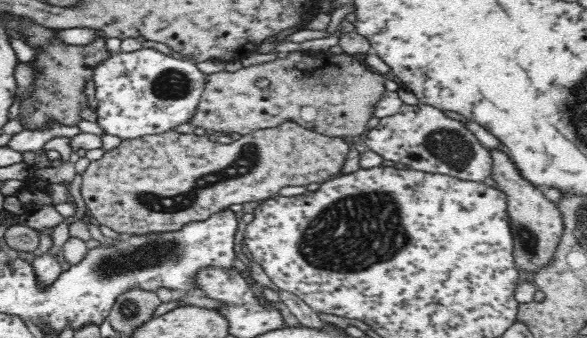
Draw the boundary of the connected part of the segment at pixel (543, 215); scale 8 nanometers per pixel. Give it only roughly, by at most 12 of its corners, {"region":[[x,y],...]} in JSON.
{"region":[[490,149],[492,179],[506,194],[514,259],[540,271],[564,222],[544,189],[505,150]]}

